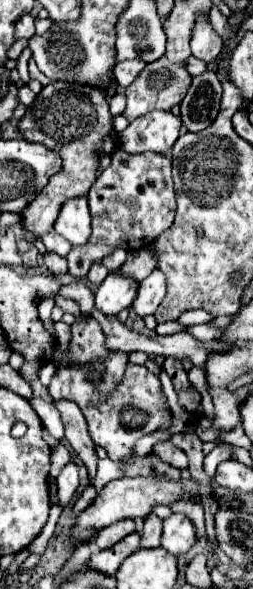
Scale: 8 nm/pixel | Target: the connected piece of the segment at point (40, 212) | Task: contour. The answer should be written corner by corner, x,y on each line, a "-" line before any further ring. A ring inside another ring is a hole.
63,81
49,83
43,91
35,97
33,105
27,109
25,117
19,123
19,131
27,141
43,143
51,147
63,159
63,169
53,175
47,187
35,197
29,207
23,211
23,227
27,231
37,233
43,237
47,231
53,229
53,223
59,215
59,207
63,201
87,195
91,183
97,179
97,165
99,165
99,147
105,135
113,133
109,105
105,101
105,93
99,93
91,87
75,87

